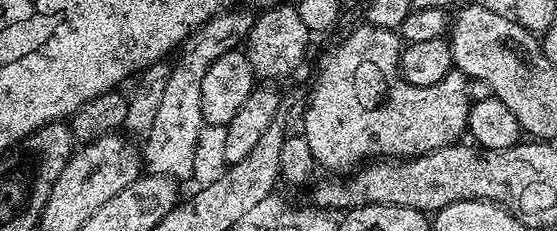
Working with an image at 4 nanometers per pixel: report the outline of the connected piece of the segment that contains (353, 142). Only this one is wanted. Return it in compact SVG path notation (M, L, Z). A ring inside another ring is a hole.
M366 23L360 24L360 29L355 29L335 50L332 51L331 57L327 57L323 61L323 66L319 69L319 74L315 77L315 86L311 89L311 98L305 101L305 108L301 118L302 137L309 143L309 151L313 151L316 166L323 165L335 175L343 175L348 171L354 170L356 167L362 166L364 163L370 162L372 159L410 159L420 157L426 153L437 151L441 147L449 147L456 144L460 140L459 137L468 132L467 116L473 104L472 98L467 98L467 85L469 86L469 78L457 68L452 68L449 75L445 75L445 79L441 79L441 83L433 83L433 87L417 87L409 83L403 78L403 72L399 69L399 55L401 52L401 38L393 29L381 29L373 27Z

